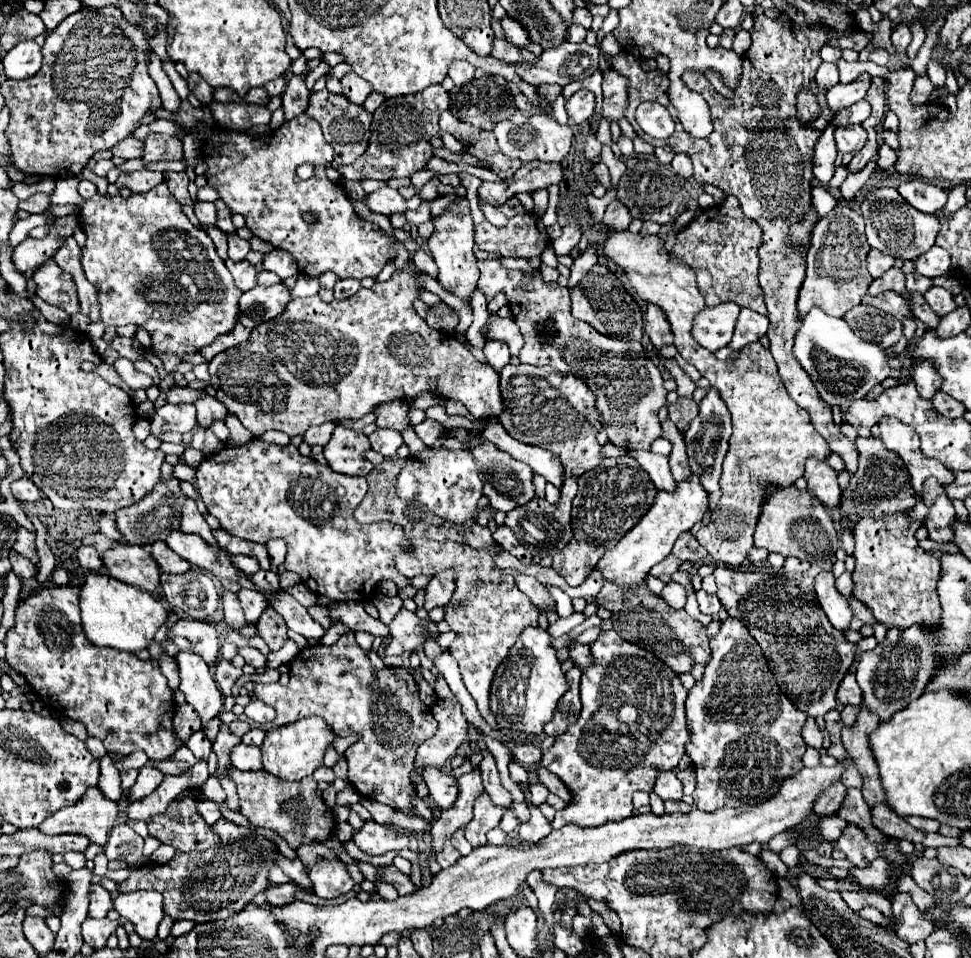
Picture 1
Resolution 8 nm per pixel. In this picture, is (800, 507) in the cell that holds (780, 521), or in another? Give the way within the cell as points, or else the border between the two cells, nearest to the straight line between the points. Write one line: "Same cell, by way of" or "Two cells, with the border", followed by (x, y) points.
Same cell, by way of (790, 513)

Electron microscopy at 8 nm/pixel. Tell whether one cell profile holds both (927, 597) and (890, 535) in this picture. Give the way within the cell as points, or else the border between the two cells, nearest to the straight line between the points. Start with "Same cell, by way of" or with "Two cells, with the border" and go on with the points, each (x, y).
Same cell, by way of (928, 593)

